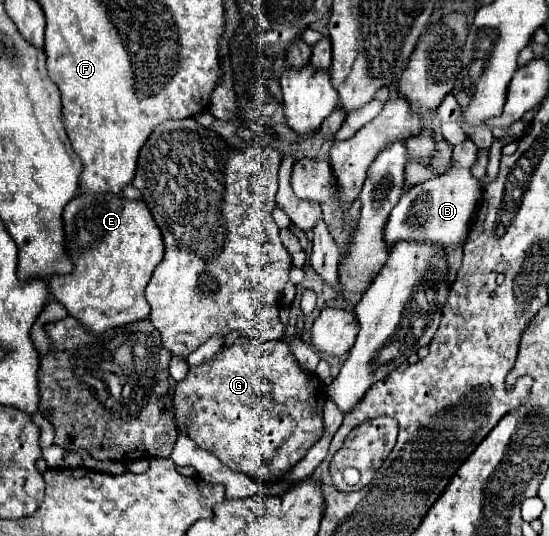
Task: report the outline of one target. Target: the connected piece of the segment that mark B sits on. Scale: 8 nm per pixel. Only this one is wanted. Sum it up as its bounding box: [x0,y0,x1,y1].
[383,138,481,248]

